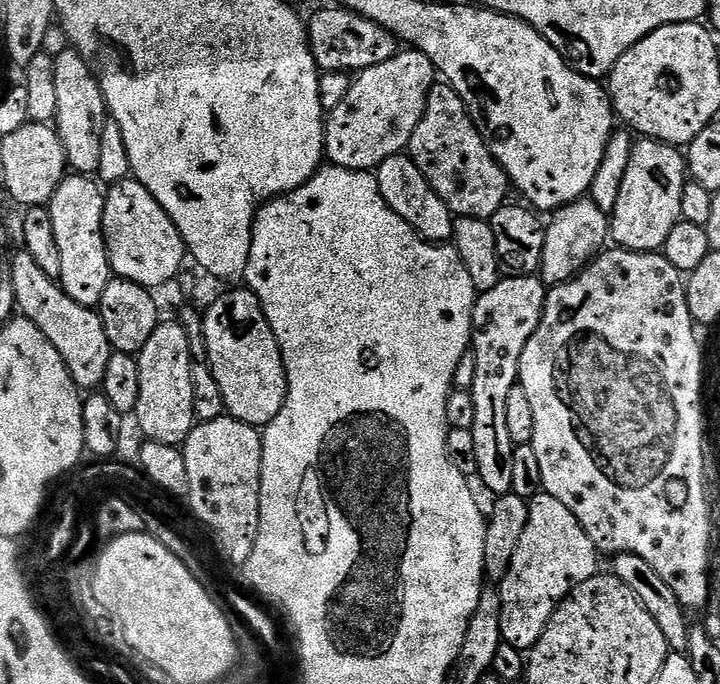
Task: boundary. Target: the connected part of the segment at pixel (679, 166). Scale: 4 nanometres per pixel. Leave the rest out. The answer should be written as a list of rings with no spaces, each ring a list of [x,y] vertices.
[[[637,139],[626,166],[626,178],[622,178],[622,191],[610,214],[611,239],[632,252],[660,252],[671,230],[682,220],[685,185],[686,156],[681,149],[657,140]]]

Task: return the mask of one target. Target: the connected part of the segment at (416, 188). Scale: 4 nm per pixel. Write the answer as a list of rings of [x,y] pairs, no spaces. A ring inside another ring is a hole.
[[[401,154],[386,158],[386,162],[375,169],[374,175],[382,198],[386,198],[386,206],[390,206],[390,210],[394,210],[394,214],[398,214],[402,222],[410,225],[421,240],[426,240],[429,244],[451,241],[456,224],[452,211],[446,206],[446,202],[442,202],[442,198],[438,198],[438,194],[434,194],[430,182],[422,178],[422,170],[414,166],[411,156]]]

